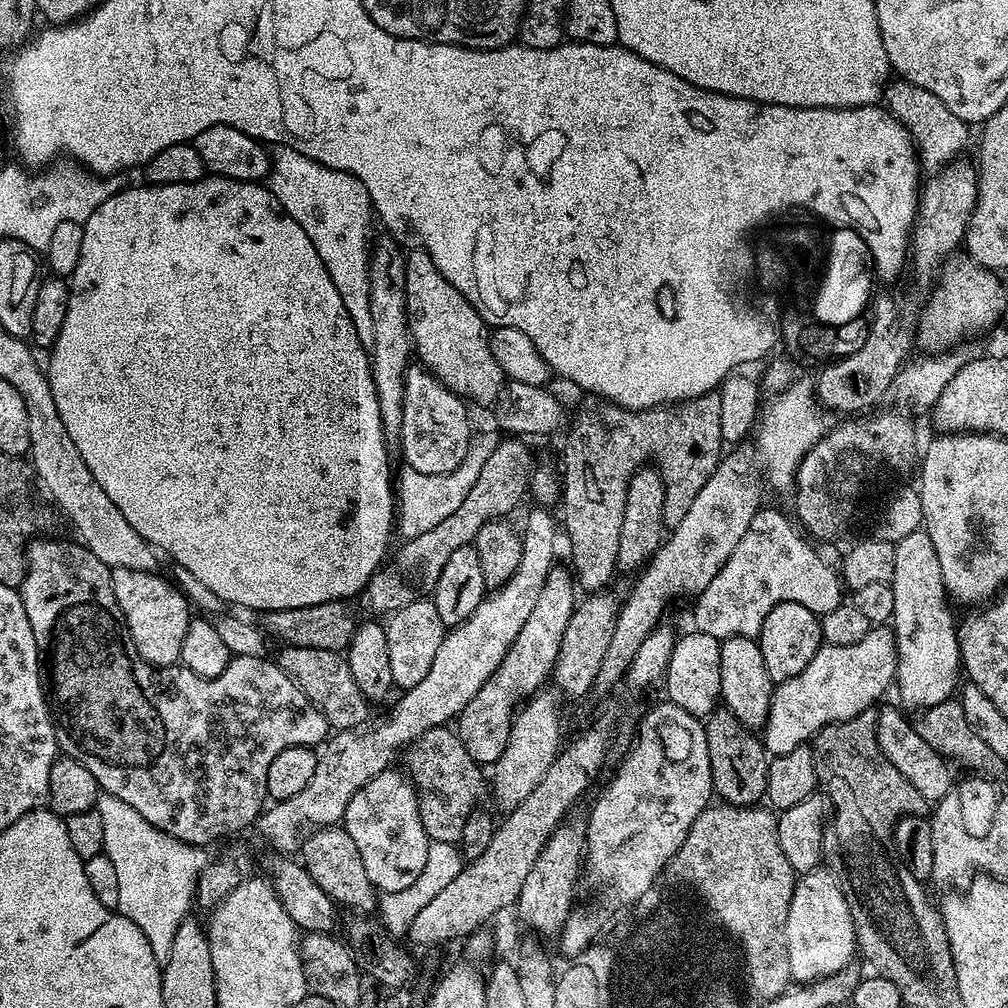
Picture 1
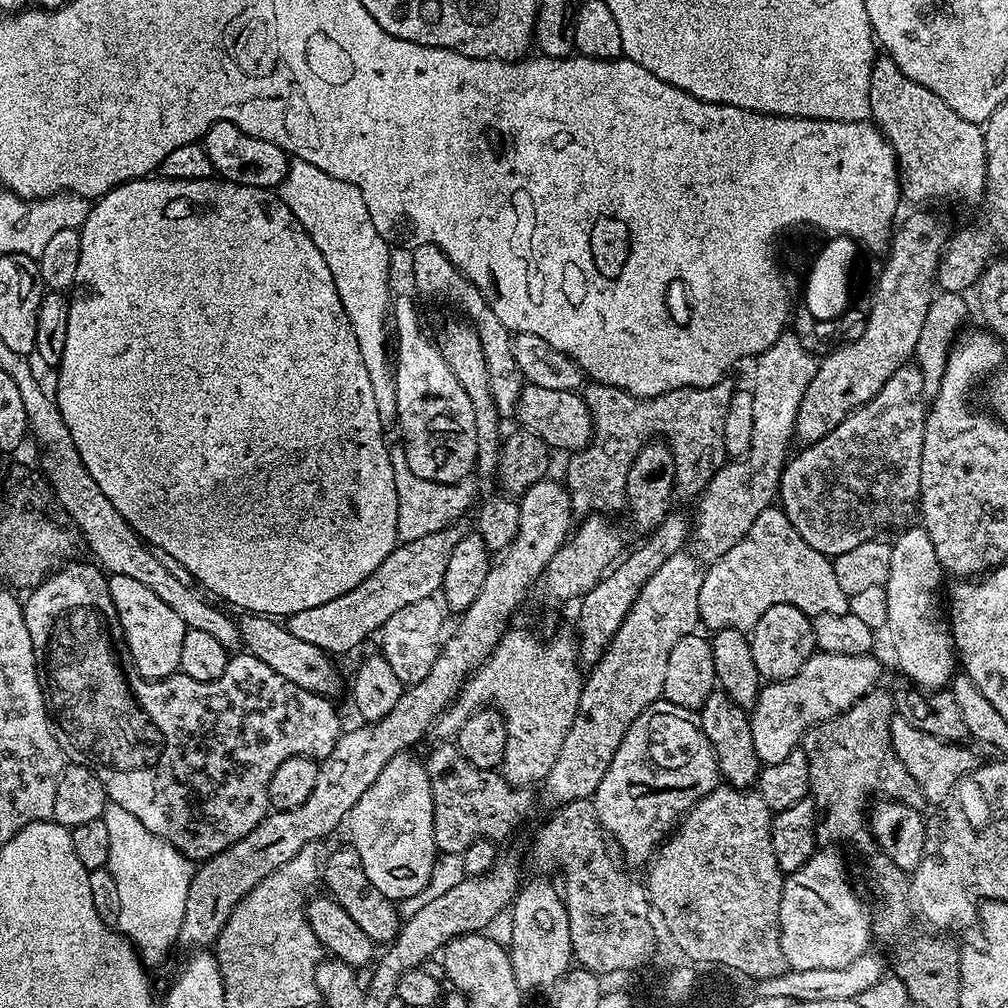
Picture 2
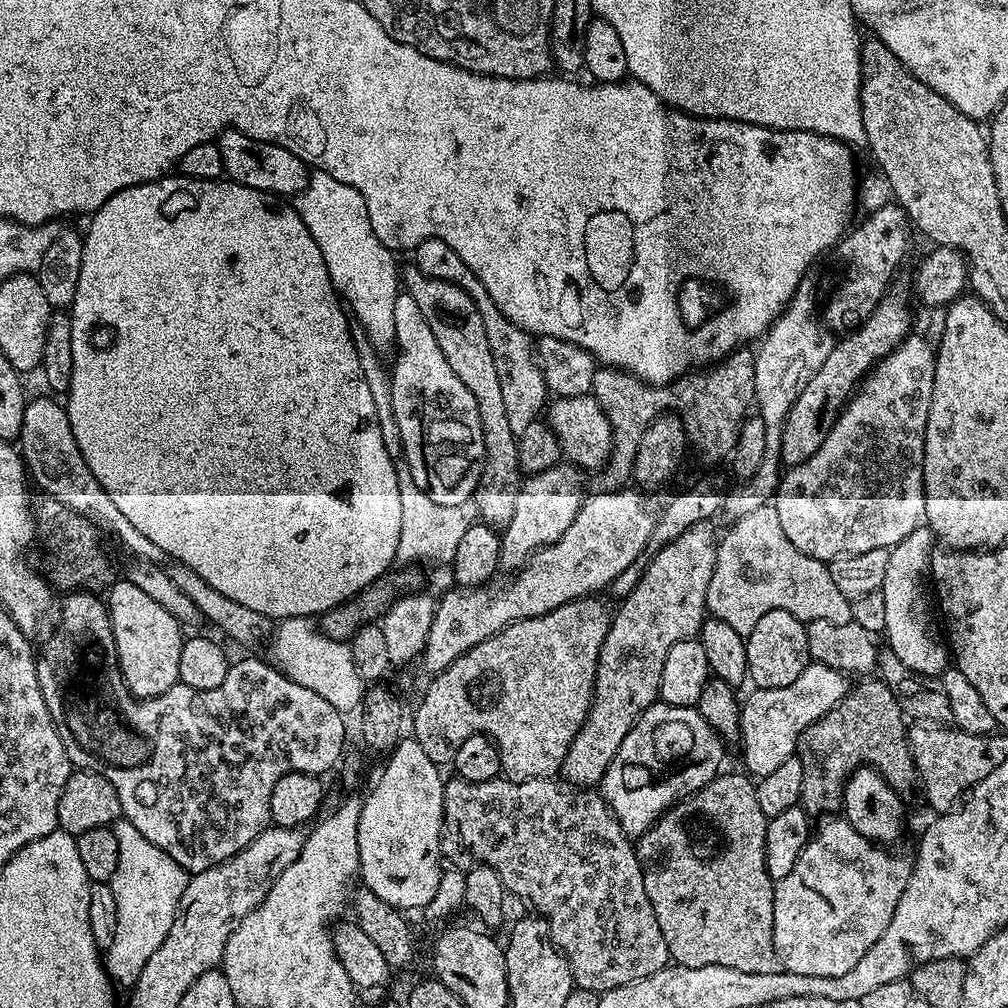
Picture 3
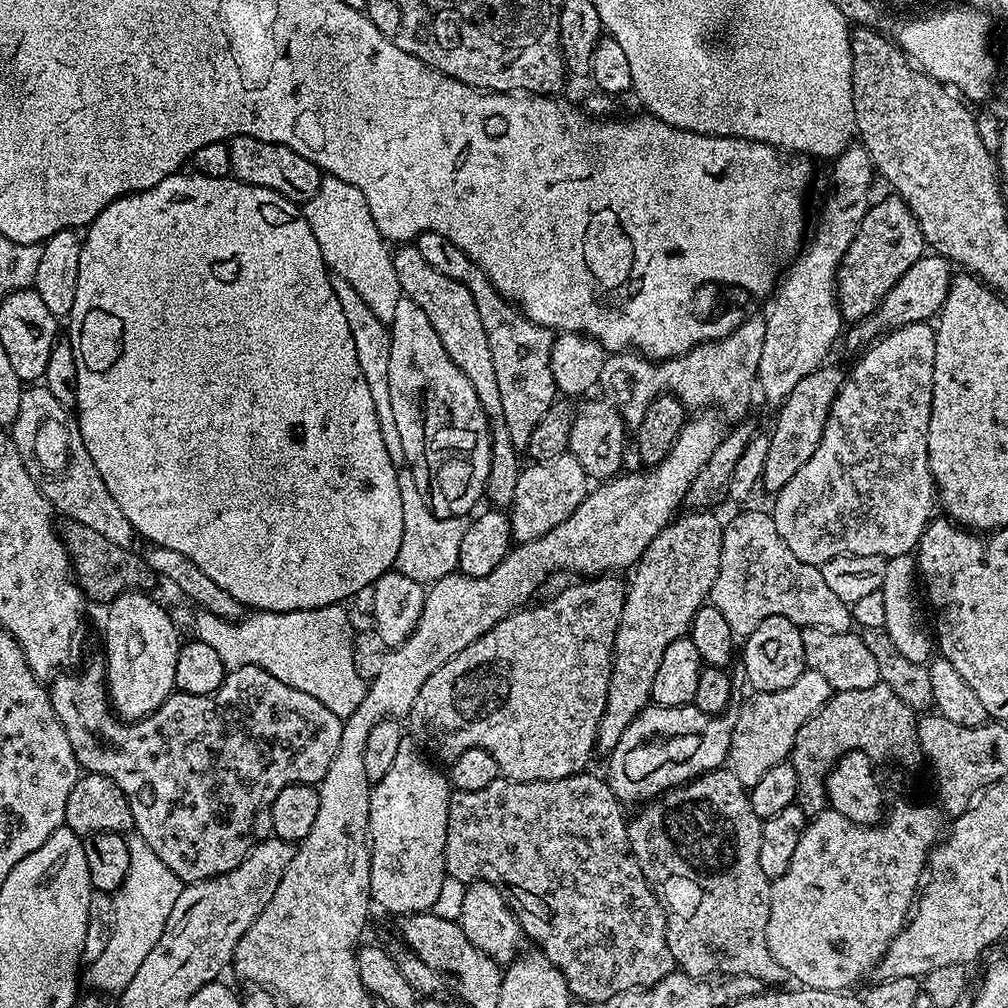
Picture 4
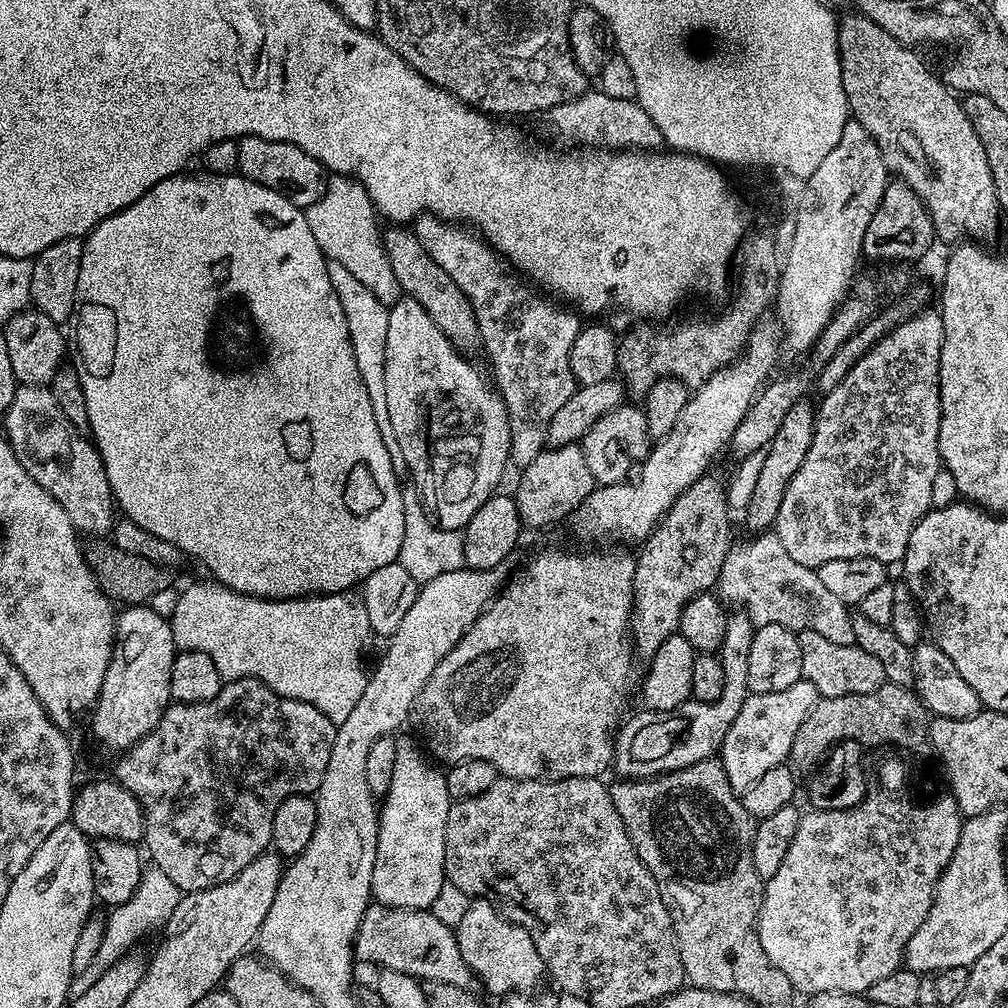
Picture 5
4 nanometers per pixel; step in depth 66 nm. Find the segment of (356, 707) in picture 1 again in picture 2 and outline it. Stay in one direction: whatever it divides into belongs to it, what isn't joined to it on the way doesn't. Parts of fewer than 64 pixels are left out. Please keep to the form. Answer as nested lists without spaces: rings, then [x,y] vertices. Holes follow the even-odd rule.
[[[244,614],[239,617],[238,623],[240,640],[247,655],[266,662],[274,674],[282,674],[286,682],[294,682],[294,686],[302,686],[302,690],[310,690],[319,696],[336,698],[339,694],[340,672],[336,669],[337,661],[329,653],[318,646],[310,646],[310,642],[294,638],[287,626],[271,616]]]

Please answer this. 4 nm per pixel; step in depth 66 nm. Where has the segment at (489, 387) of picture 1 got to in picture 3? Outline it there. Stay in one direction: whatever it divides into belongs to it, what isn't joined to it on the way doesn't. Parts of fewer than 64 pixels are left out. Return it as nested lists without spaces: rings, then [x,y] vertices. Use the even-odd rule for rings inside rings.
[[[438,238],[424,240],[414,249],[414,256],[416,256],[414,267],[422,270],[422,274],[430,278],[445,280],[466,290],[466,294],[470,294],[478,306],[478,314],[482,314],[482,322],[486,326],[486,338],[490,338],[490,354],[494,354],[494,366],[498,366],[498,378],[502,382],[502,398],[506,405],[506,415],[510,418],[510,430],[519,434],[522,430],[526,430],[526,426],[537,423],[539,416],[536,415],[539,412],[541,415],[545,411],[550,393],[544,384],[544,375],[540,365],[536,363],[533,337],[514,322],[506,319],[502,310],[494,306],[494,298],[486,294],[486,286],[478,282],[470,266],[466,266],[466,262],[462,262],[462,258],[458,258],[458,254],[454,254],[454,250],[446,246],[446,242]]]

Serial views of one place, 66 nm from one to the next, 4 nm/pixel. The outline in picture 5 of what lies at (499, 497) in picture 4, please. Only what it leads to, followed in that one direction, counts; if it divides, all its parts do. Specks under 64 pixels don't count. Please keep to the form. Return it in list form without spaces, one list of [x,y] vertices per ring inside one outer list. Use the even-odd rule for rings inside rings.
[[[388,226],[388,229],[383,229],[382,239],[384,253],[386,258],[390,258],[390,270],[394,270],[394,278],[398,278],[401,293],[407,299],[418,302],[418,306],[430,314],[430,322],[434,322],[434,326],[446,334],[460,353],[472,354],[475,348],[479,349],[478,322],[466,294],[462,294],[462,290],[458,290],[458,282],[454,282],[454,278],[450,278],[450,274],[446,274],[446,270],[442,270],[442,266],[438,266],[438,262],[434,262],[426,250],[422,250],[422,242],[418,242],[415,231],[408,226]]]

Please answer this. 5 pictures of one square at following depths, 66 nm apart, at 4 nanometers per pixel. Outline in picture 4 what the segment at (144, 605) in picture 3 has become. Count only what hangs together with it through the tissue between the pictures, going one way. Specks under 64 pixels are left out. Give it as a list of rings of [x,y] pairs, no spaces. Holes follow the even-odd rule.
[[[144,590],[123,592],[106,608],[104,648],[108,651],[108,698],[116,715],[125,722],[141,720],[158,710],[176,686],[174,666],[178,662],[182,635],[176,629],[171,614],[158,601],[151,600],[148,594]]]

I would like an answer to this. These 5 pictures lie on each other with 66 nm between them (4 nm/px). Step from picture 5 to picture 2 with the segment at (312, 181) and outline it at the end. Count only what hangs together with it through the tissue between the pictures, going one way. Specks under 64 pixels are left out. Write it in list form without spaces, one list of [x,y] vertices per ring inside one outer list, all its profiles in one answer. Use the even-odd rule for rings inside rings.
[[[214,122],[210,130],[206,130],[202,143],[206,158],[210,158],[212,163],[213,173],[219,179],[242,186],[276,190],[288,173],[289,153],[283,152],[274,142],[266,142],[262,138],[254,138],[254,134],[246,134],[246,130],[234,126],[234,122]]]

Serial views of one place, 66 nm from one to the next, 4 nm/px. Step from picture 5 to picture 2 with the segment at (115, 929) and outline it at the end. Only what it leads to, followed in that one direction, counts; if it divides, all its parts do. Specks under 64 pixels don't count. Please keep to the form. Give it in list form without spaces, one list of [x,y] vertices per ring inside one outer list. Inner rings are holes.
[[[111,802],[108,803],[104,808],[102,818],[106,822],[106,835],[110,837],[110,858],[108,859],[107,870],[113,875],[115,885],[118,886],[120,907],[117,925],[119,931],[127,936],[132,947],[135,948],[138,955],[140,955],[140,961],[142,961],[149,969],[156,968],[171,954],[172,947],[177,947],[180,939],[180,931],[182,930],[182,917],[186,914],[186,894],[190,894],[190,882],[194,878],[197,865],[190,858],[186,858],[186,854],[182,854],[178,851],[173,844],[166,842],[162,838],[158,838],[158,834],[150,834],[150,830],[146,830],[146,826],[142,826],[142,822],[138,822],[138,818],[134,818],[134,814],[130,814],[130,810],[122,810],[122,806],[118,806]]]

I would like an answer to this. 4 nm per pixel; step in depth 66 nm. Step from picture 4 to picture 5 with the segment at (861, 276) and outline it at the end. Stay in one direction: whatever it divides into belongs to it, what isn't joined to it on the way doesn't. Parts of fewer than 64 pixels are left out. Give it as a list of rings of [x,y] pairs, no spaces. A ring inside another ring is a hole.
[[[901,180],[891,181],[883,192],[882,200],[866,228],[862,254],[881,264],[906,264],[908,260],[922,257],[930,248],[936,235],[925,204]]]

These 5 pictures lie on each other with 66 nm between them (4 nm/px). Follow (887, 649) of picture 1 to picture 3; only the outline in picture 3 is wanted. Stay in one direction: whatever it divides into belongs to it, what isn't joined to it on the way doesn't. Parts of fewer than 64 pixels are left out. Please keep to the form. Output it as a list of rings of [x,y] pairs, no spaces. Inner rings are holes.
[[[810,662],[790,686],[778,686],[777,688],[756,688],[742,700],[740,710],[740,739],[739,747],[744,747],[744,764],[747,775],[759,778],[773,772],[786,758],[795,756],[796,743],[806,730],[822,714],[826,714],[850,690],[849,677],[836,668],[825,664]]]

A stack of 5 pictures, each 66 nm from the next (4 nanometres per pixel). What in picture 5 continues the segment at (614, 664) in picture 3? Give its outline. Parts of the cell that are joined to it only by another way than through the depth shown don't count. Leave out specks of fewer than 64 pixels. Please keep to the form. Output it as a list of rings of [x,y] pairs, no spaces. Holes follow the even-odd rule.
[[[705,474],[691,484],[672,505],[657,524],[656,529],[643,541],[641,552],[636,556],[636,569],[632,583],[632,618],[630,621],[630,643],[635,655],[641,661],[651,660],[658,646],[666,642],[666,638],[677,635],[679,620],[683,608],[695,596],[707,593],[717,587],[722,562],[730,547],[728,540],[728,493],[723,479]]]

